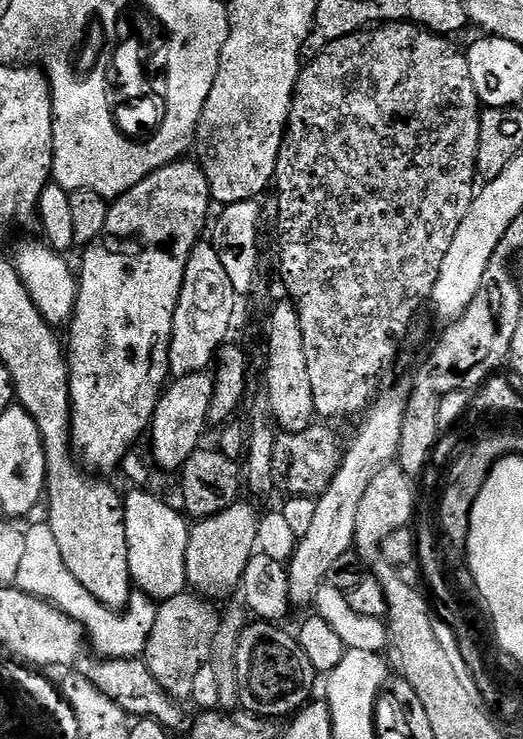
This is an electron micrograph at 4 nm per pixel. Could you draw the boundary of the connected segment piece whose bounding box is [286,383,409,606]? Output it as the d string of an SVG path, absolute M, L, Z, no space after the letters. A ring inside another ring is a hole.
M404 383L389 392L379 393L378 399L367 409L363 417L365 420L361 422L352 445L349 448L347 445L340 461L340 469L334 474L330 486L316 500L310 531L299 537L296 553L286 565L293 605L311 605L316 589L327 581L330 566L334 566L334 562L338 562L342 554L353 551L356 543L358 502L362 502L362 494L366 492L366 486L372 479L387 464L396 460L398 442L402 438L402 414L406 410L408 389L409 385Z

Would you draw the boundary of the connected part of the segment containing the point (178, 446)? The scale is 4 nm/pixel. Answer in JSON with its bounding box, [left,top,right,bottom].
[150,371,213,473]

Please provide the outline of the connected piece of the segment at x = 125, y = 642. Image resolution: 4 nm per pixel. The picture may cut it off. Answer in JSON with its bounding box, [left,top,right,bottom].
[15,522,157,660]

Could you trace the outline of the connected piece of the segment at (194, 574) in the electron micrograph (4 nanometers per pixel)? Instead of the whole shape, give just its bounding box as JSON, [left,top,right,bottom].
[186,501,258,600]

